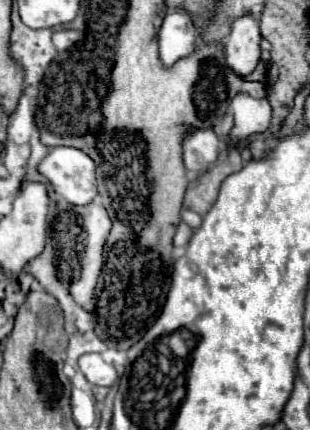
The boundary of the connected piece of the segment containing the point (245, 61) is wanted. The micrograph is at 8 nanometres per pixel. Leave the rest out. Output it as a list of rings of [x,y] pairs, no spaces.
[[[242,16],[232,24],[232,32],[226,42],[228,68],[238,78],[248,78],[260,62],[260,30],[254,16]]]

